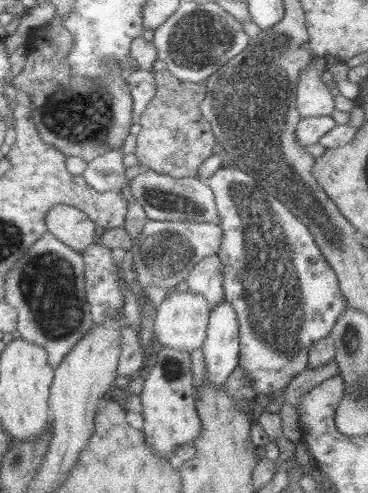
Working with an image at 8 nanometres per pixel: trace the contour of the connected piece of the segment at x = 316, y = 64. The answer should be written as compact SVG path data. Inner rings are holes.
M340 56L328 60L314 57L309 64L310 68L300 74L296 104L301 118L330 116L334 112L334 97L330 93L330 87L322 83L320 76L338 62L343 62Z

